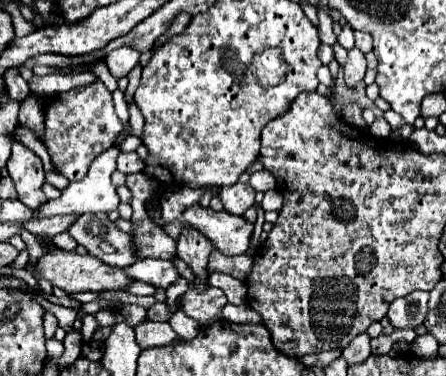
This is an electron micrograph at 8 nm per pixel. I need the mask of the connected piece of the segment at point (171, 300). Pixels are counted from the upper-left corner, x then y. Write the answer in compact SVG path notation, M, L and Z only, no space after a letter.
M179 277L175 283L171 283L171 285L167 287L167 303L169 303L169 307L171 307L171 315L177 311L177 307L175 307L177 297L181 297L187 289L189 289L189 281L187 281L185 277Z

